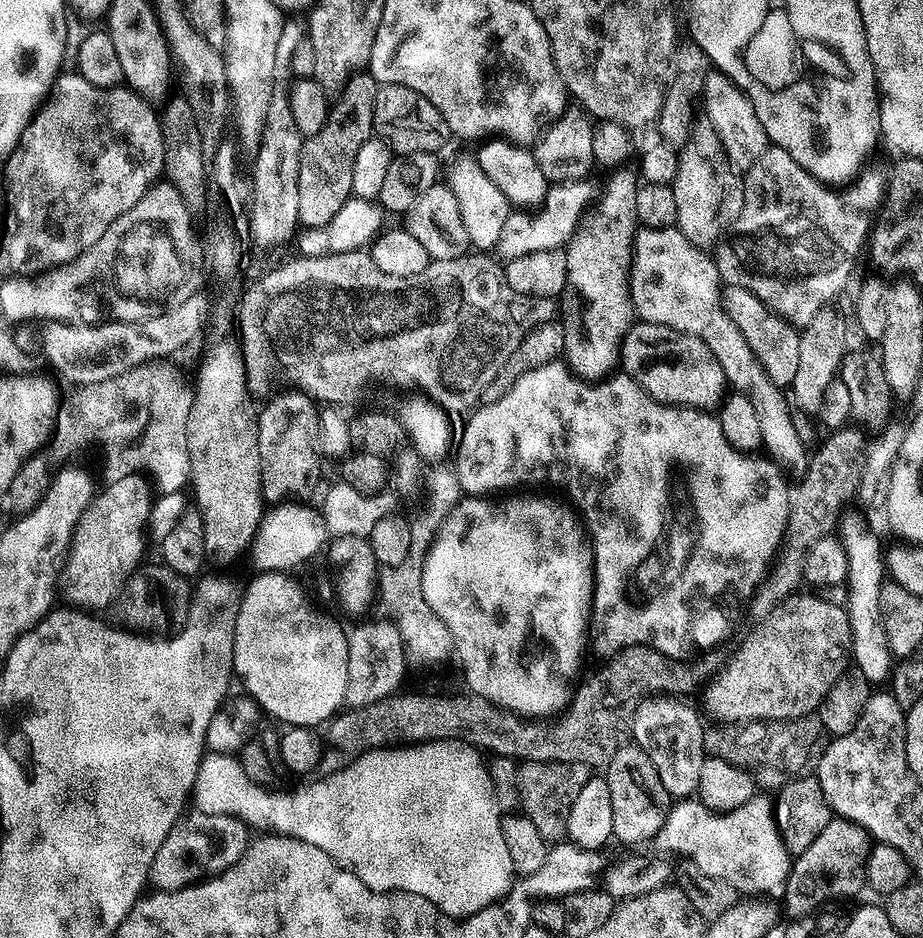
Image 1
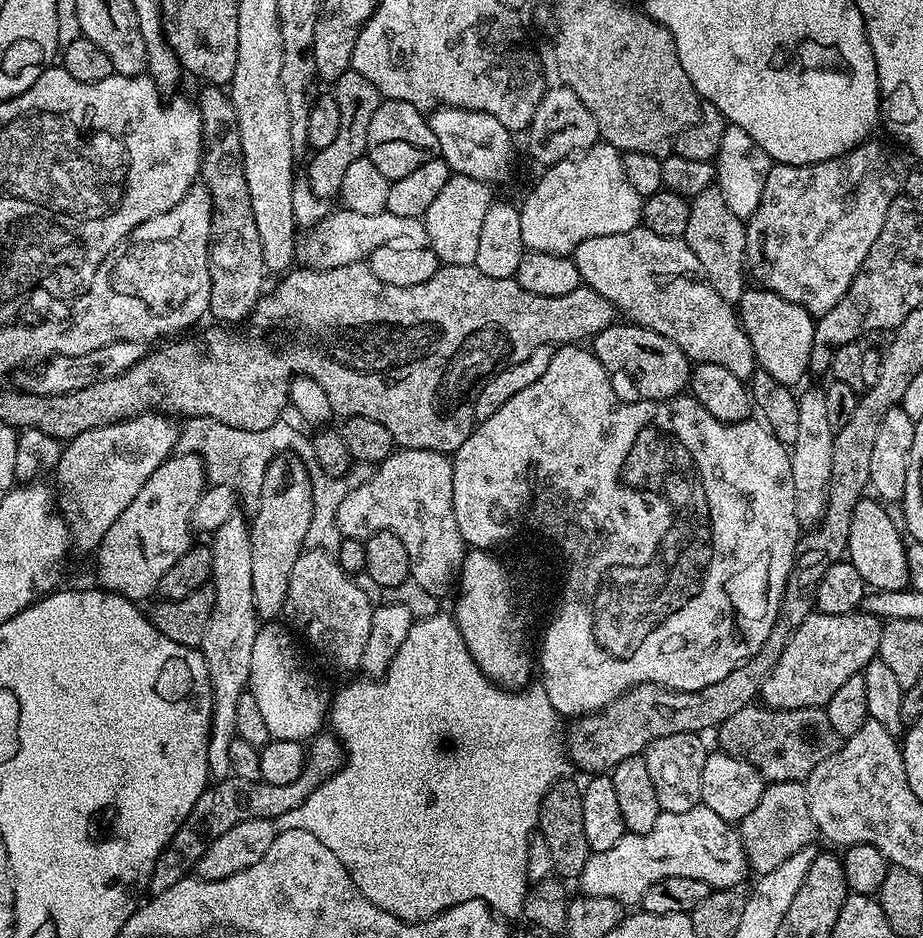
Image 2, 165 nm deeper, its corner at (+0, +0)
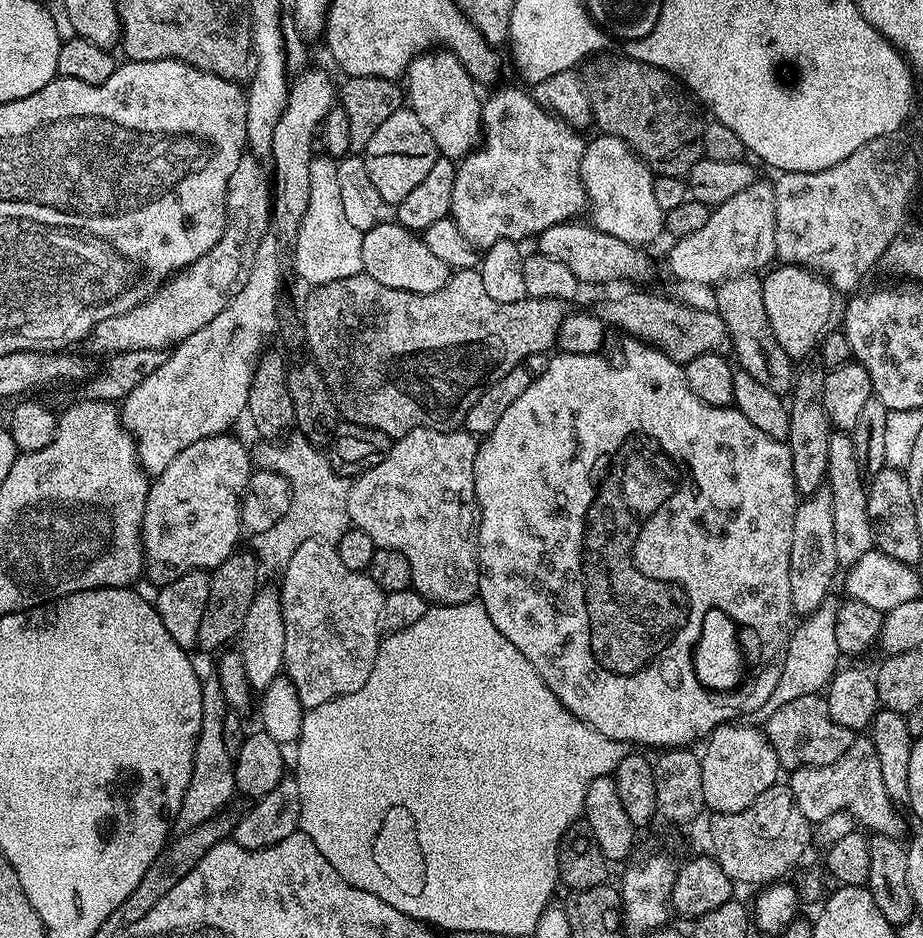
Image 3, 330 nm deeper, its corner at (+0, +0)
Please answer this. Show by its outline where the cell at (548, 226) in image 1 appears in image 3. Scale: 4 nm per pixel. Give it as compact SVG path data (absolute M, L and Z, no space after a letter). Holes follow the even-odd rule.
M597 135L597 140L589 139L580 163L580 179L588 191L591 207L596 207L596 220L601 232L610 234L628 244L648 246L665 231L666 213L654 198L654 173L626 142L616 136Z

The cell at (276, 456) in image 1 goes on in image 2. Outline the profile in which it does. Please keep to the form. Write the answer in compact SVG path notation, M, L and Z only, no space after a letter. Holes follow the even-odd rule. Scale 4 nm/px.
M281 454L268 464L260 495L254 504L256 517L251 517L248 529L254 606L257 617L264 622L275 621L283 613L290 570L294 570L294 562L298 562L308 543L314 508L312 476L307 466L294 457L292 454Z

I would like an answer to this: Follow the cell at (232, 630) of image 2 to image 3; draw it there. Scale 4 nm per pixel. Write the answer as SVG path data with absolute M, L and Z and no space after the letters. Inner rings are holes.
M208 678L202 684L202 726L198 734L198 742L194 746L194 766L190 774L190 786L186 790L186 798L182 798L182 810L178 810L178 818L174 825L177 833L183 834L202 826L204 822L217 816L229 807L232 796L237 795L234 778L234 755L226 750L225 739L222 738L223 719L229 711L226 698L222 696L222 686L214 678Z

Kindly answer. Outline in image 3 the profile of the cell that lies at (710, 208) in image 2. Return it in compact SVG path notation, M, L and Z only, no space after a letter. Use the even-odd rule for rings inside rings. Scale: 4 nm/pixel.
M749 274L743 278L737 278L729 283L719 285L715 289L716 304L714 303L714 308L728 323L734 356L740 359L739 367L745 372L754 374L754 378L758 378L758 382L762 382L762 386L768 386L770 390L779 394L788 394L794 387L798 372L792 369L793 357L788 356L786 350L782 350L782 346L778 344L778 338L774 338L774 330L770 330L770 317L766 314L766 305L762 303L762 283L759 279L756 279L755 275Z

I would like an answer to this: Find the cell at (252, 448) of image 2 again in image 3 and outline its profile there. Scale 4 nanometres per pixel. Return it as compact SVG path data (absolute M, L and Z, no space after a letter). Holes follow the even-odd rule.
M303 438L285 439L283 442L260 442L254 448L254 460L261 469L277 472L288 480L292 488L292 511L282 522L285 542L282 550L292 556L298 546L307 540L327 540L335 542L342 538L348 527L348 489L349 477L335 472L327 455L317 445Z

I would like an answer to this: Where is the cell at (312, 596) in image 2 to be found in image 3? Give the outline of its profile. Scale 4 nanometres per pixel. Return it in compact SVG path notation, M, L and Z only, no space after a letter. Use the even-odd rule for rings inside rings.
M307 540L302 542L302 546L298 546L298 550L294 550L294 554L289 556L287 563L283 565L284 581L278 584L280 594L280 605L282 606L282 626L286 636L286 650L284 651L284 667L287 680L296 691L296 696L300 707L304 710L309 708L317 708L322 706L322 702L330 702L334 698L342 698L346 694L354 694L354 690L360 690L366 685L366 678L370 676L370 672L374 669L376 655L379 652L382 639L382 629L380 619L382 618L382 602L386 593L372 581L372 577L367 572L355 572L350 570L350 566L342 563L342 558L338 558L335 547L327 540Z

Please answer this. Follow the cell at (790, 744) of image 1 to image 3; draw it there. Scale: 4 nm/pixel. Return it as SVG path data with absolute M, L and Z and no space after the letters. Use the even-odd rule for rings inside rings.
M823 695L794 698L794 702L786 702L786 706L772 708L772 717L762 731L774 746L781 765L793 770L802 767L820 767L838 762L846 750L854 747L854 733L846 726L838 726L834 718L830 718L827 699Z

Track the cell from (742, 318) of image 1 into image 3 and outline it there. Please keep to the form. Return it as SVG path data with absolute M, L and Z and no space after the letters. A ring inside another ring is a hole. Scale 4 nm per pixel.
M781 263L776 267L767 273L768 277L763 277L762 303L770 317L770 330L774 330L774 338L778 338L782 350L790 357L799 358L819 345L829 327L834 289L823 275L807 266Z

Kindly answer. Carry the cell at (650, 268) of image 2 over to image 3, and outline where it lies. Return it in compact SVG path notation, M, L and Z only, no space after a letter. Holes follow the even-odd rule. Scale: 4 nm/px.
M565 222L555 224L542 230L535 237L535 251L546 258L554 258L563 262L574 274L574 278L581 285L608 284L621 276L624 280L640 280L648 272L647 251L641 250L635 244L628 244L625 240L614 238L610 234L601 232L599 227L587 228L580 222Z

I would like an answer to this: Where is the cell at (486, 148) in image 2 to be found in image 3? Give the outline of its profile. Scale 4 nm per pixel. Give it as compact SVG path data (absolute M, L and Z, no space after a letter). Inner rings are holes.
M447 50L421 51L408 63L407 80L407 103L412 112L418 114L418 122L422 122L422 126L426 126L426 130L430 130L430 138L434 138L436 151L441 157L463 158L479 145L482 139L482 96L476 93L477 85L456 55Z

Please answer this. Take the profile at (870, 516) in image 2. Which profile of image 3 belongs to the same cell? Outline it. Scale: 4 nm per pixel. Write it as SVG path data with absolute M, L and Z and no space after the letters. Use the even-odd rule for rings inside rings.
M832 430L828 434L828 471L826 487L832 496L834 518L834 550L838 550L841 566L850 566L862 554L873 551L874 533L868 520L866 476L855 457L855 446L851 435L844 430Z

